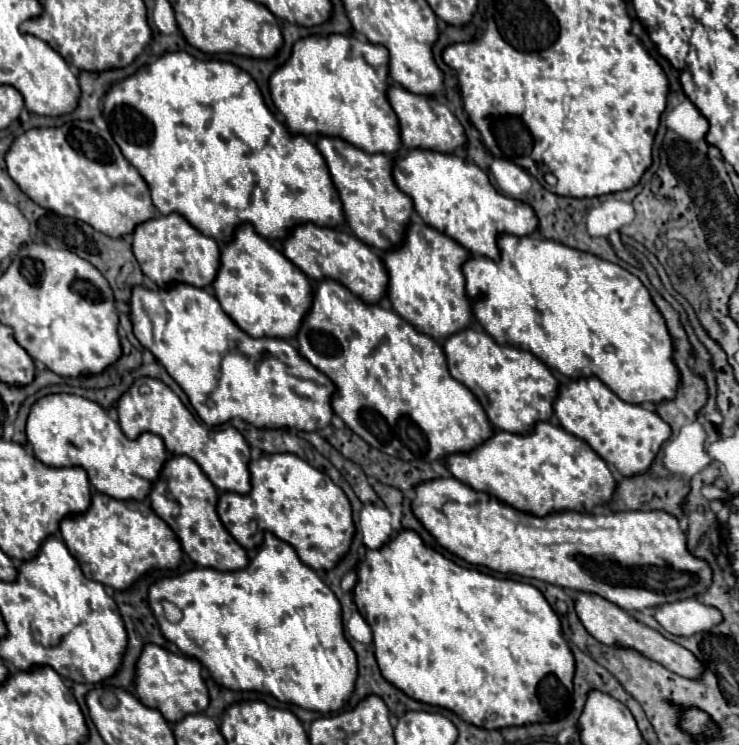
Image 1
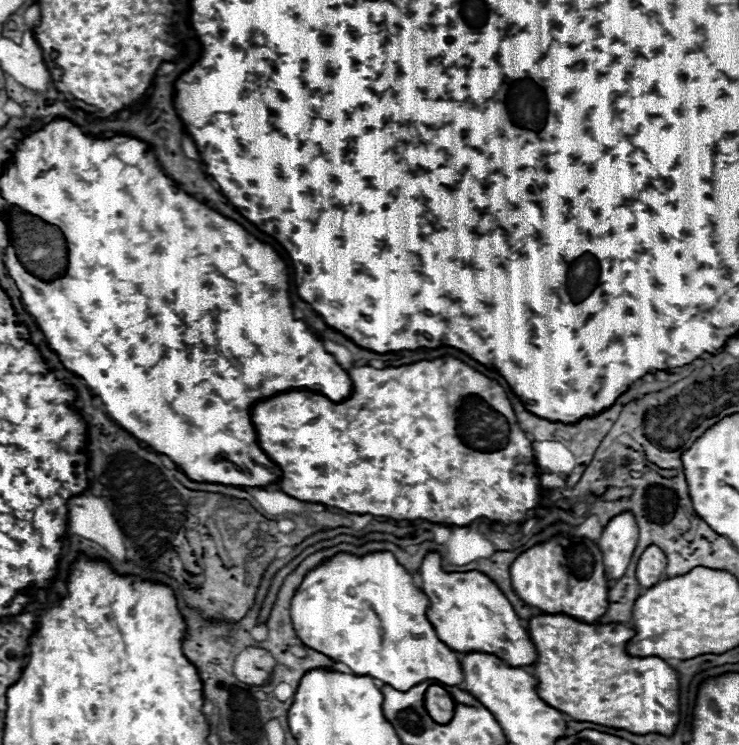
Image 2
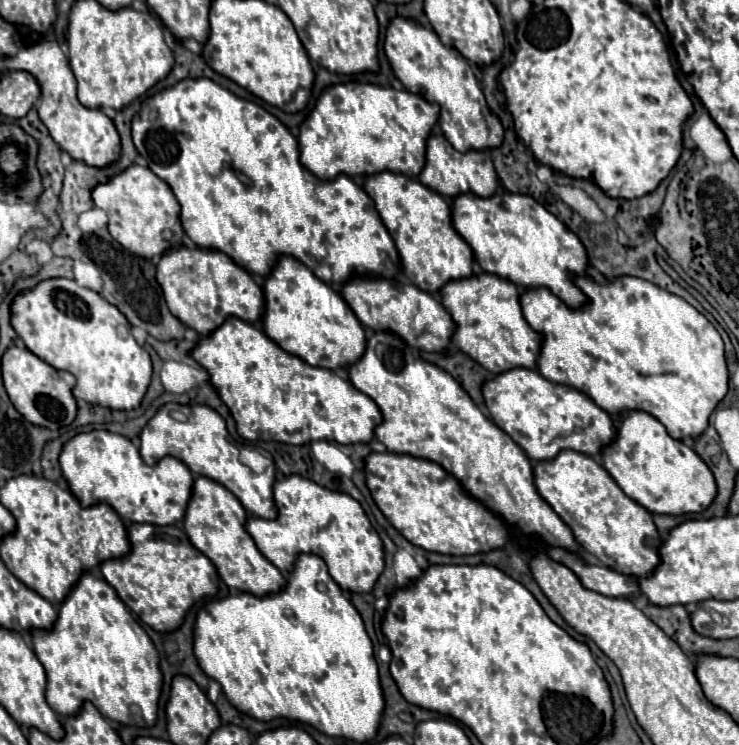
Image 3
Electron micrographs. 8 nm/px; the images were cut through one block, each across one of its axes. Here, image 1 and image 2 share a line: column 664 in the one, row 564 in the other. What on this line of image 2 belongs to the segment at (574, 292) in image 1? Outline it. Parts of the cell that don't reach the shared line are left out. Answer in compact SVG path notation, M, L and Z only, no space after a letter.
M390 552L366 554L362 558L338 554L332 560L320 564L302 580L290 604L290 616L296 634L304 644L308 644L308 648L316 648L324 656L344 662L358 676L378 678L402 692L424 680L438 680L446 686L460 686L464 674L458 654L436 636L436 630L426 616L428 606L430 600L426 594L414 586L412 576Z

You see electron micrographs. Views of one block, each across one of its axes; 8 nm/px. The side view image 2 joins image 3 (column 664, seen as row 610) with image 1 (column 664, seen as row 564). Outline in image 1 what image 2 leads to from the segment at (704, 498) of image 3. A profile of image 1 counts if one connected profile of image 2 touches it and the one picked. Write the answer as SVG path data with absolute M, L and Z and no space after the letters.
M580 378L560 386L554 402L554 414L564 430L588 442L594 452L612 464L622 476L636 476L648 472L660 446L670 438L670 426L654 412L620 400L598 378Z

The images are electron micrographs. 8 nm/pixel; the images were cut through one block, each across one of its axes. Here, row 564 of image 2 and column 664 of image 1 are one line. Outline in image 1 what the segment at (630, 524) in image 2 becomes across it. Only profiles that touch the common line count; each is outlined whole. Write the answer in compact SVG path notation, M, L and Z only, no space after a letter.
M698 598L662 604L656 608L654 618L676 636L692 636L706 632L722 622L722 612L714 606L704 604Z

